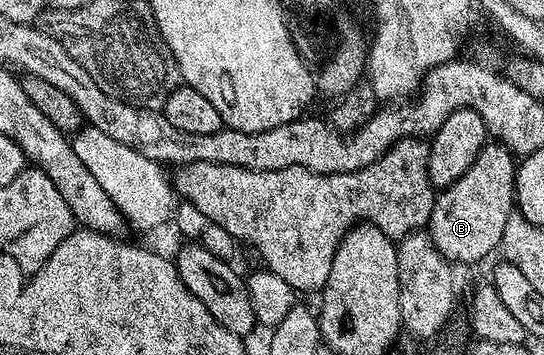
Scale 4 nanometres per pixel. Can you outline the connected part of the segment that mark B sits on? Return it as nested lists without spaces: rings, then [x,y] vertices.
[[[490,141],[476,161],[472,161],[464,177],[437,192],[428,234],[438,252],[451,264],[478,263],[485,255],[499,250],[504,237],[504,224],[516,209],[515,178],[515,156],[501,143]]]

